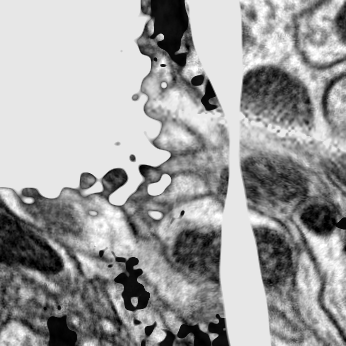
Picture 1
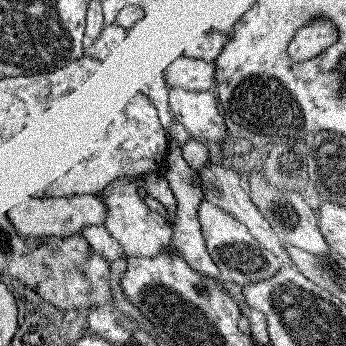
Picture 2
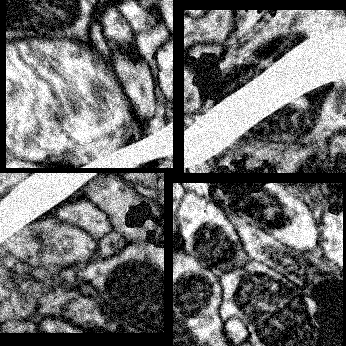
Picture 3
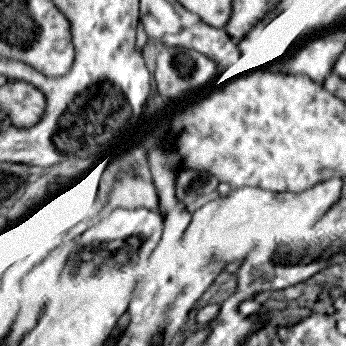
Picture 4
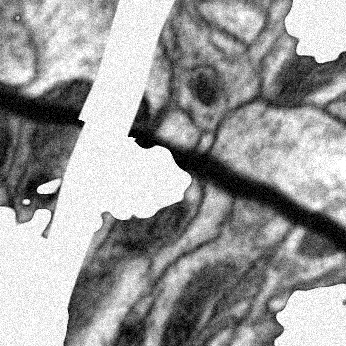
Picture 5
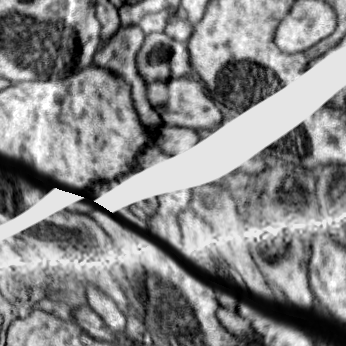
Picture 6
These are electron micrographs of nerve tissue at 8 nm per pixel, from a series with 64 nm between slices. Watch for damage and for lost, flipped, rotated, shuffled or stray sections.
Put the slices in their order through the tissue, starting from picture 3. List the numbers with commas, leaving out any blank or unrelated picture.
3, 2, 6, 5, 4, 1

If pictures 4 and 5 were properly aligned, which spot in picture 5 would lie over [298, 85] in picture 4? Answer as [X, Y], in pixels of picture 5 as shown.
[301, 113]

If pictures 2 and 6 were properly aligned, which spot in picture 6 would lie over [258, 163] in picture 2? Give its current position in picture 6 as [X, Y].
[259, 178]

